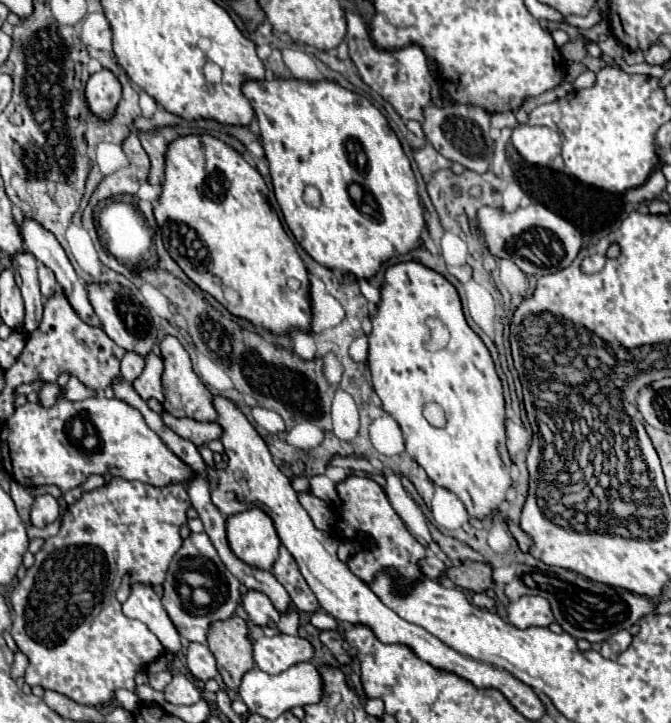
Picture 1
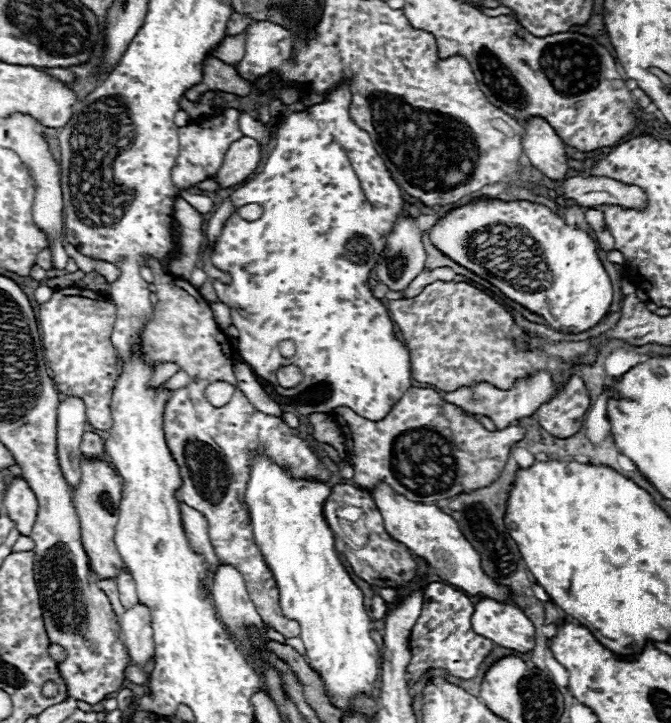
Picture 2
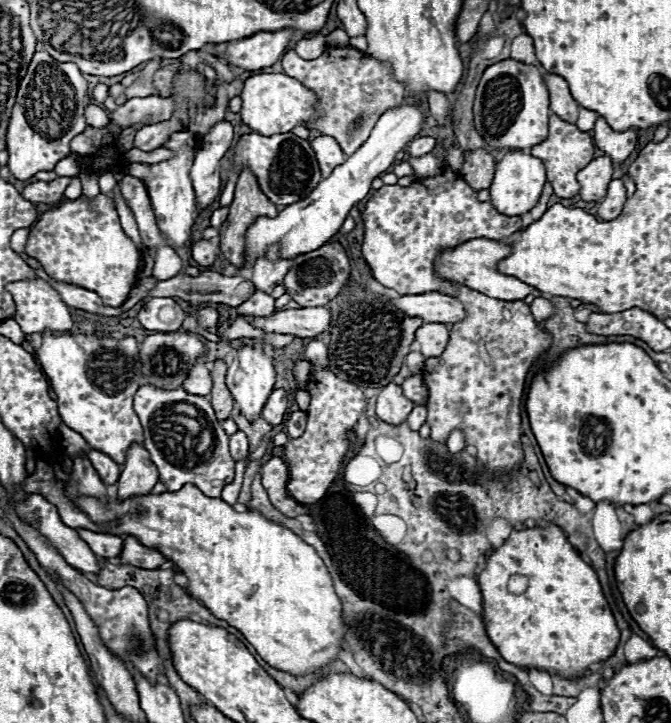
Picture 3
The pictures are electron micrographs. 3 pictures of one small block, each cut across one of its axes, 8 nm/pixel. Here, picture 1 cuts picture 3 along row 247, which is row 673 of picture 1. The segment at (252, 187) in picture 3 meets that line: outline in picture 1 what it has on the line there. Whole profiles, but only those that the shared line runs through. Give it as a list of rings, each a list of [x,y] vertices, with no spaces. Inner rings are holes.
[[[240,616],[216,622],[208,634],[208,646],[218,662],[218,672],[228,690],[238,692],[242,676],[256,666],[248,626]]]

